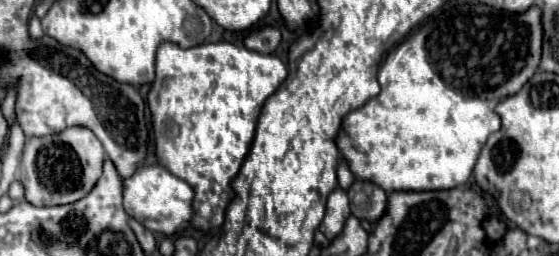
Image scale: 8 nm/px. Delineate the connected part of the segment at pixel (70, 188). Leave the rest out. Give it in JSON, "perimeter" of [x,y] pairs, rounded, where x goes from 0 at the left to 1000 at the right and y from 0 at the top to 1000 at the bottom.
{"perimeter":[[[127,496],[106,527],[88,535],[55,535],[45,551],[45,590],[34,652],[34,699],[45,723],[45,777],[66,809],[134,793],[170,730],[170,707],[177,707],[184,676],[188,621],[191,598],[181,551],[148,496]]]}

